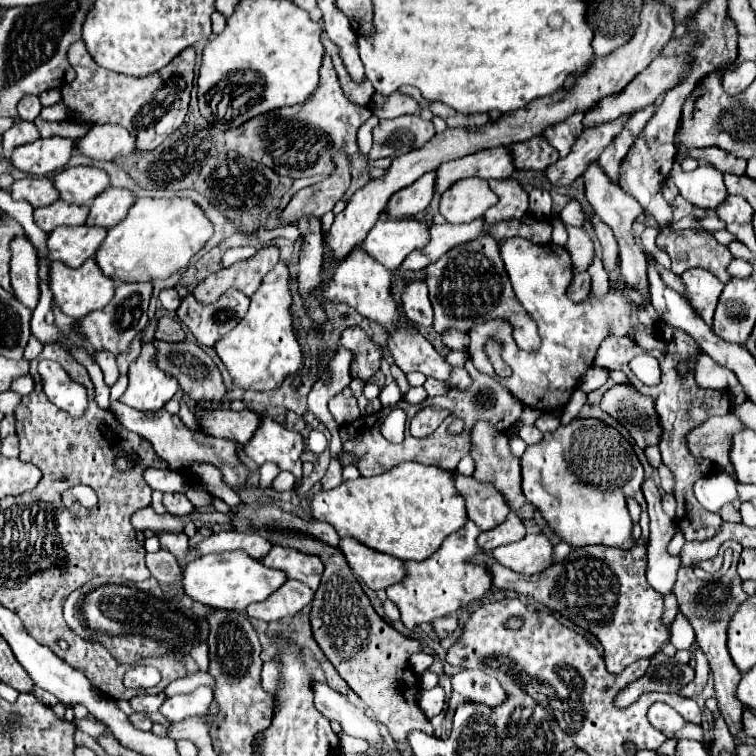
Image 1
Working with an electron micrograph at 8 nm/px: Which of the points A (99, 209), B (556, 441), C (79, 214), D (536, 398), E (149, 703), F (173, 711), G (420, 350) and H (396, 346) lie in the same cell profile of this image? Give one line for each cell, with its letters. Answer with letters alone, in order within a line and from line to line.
A
B
C
D
E
F
G H

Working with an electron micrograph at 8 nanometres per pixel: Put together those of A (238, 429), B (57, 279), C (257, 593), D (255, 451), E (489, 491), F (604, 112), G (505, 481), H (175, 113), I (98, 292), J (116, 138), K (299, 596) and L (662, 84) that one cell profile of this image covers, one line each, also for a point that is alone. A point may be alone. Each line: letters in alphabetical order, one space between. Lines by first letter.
A
B I
C
D
E
F L
G
H
J
K

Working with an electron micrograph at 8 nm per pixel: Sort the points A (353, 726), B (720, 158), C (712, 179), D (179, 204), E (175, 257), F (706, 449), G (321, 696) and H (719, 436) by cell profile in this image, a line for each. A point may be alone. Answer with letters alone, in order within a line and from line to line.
A G
B
C
D E
F H

